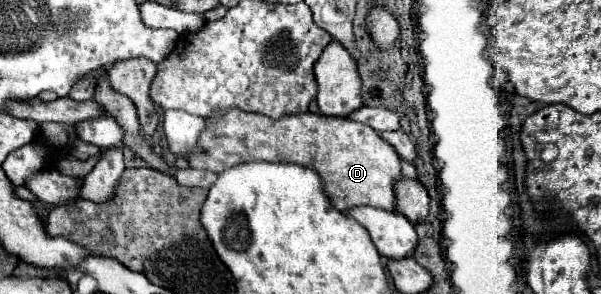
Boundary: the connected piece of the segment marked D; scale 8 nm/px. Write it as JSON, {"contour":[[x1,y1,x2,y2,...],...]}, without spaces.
{"contour":[[214,110,208,118,210,126,202,130,202,138,198,138,202,150,198,150,194,158,188,158,190,168,214,170,220,174,232,166,256,160,300,164,318,172,324,192,340,212,354,206,374,206,382,210,396,208,394,182,402,176,400,156,366,124,314,112,284,114,282,118,272,120,244,110]]}

